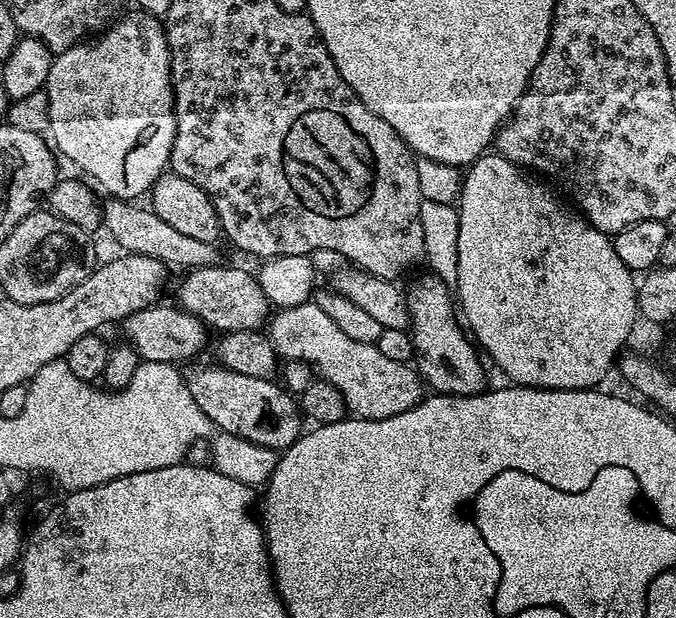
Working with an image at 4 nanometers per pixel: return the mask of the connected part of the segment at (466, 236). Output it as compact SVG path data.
M485 154L479 156L475 162L463 173L462 183L460 186L460 198L458 201L458 211L460 217L458 218L458 278L454 285L455 295L458 297L458 308L462 313L463 323L466 325L467 331L470 333L471 339L475 341L477 345L486 353L488 356L509 376L511 383L516 386L523 386L525 388L553 388L554 390L574 390L575 388L581 390L592 390L600 384L608 376L608 371L613 371L614 365L617 363L618 357L621 355L624 343L628 340L628 335L632 332L632 327L635 326L636 320L638 321L638 309L636 306L636 290L638 287L638 280L634 273L622 263L622 258L618 258L618 253L614 251L609 233L599 232L596 227L588 223L587 220L583 219L581 213L577 211L575 207L563 204L550 189L547 188L549 185L545 183L543 179L537 178L535 175L529 174L525 169L521 168L519 164L510 162L505 156L499 154Z

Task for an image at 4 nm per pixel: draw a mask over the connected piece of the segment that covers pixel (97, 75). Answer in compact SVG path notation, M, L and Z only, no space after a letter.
M141 10L133 11L121 15L115 22L107 25L91 42L81 42L75 44L73 48L67 48L64 52L55 53L46 85L49 98L48 132L55 151L61 157L64 155L74 167L81 168L85 172L85 174L83 173L85 177L93 176L108 191L109 197L129 202L135 201L137 199L135 196L140 196L143 192L145 195L151 189L154 181L159 178L161 172L169 167L172 159L172 147L174 146L174 134L176 133L176 114L172 94L172 59L168 49L168 33L165 25L157 17Z

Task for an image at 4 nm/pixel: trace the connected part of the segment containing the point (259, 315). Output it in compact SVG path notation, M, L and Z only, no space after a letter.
M193 268L180 284L179 307L194 314L209 329L217 333L263 329L270 316L270 305L262 294L262 286L255 275L244 268Z

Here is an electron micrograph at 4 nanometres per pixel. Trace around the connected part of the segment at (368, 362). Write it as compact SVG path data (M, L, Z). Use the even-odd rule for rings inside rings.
M315 302L299 304L293 308L279 309L271 317L266 328L266 335L271 340L272 348L275 350L277 357L284 360L306 362L323 379L336 386L353 417L361 420L394 418L394 414L402 414L406 410L410 410L422 399L420 374L411 363L393 362L392 359L385 358L382 350L378 350L375 344L354 342L354 338L346 338L346 334L342 334L342 330L338 330L337 324L327 316L326 310L322 310Z

